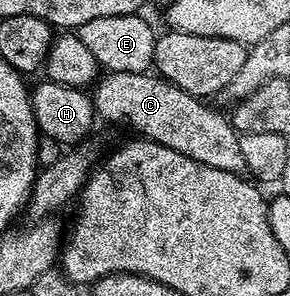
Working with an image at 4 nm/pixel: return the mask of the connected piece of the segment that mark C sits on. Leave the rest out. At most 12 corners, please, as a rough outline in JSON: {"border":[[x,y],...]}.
{"border":[[106,72],[94,112],[208,168],[247,173],[213,110],[154,72]]}

